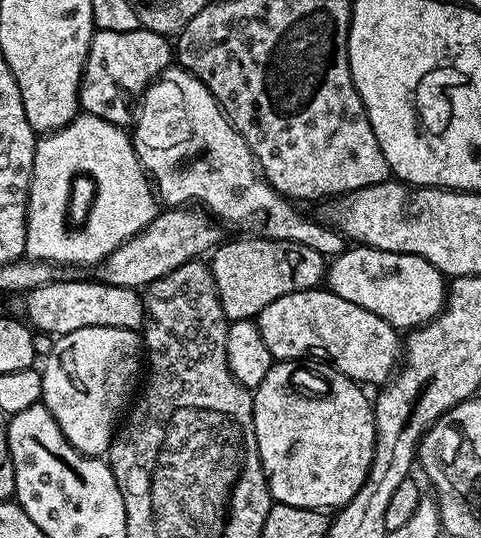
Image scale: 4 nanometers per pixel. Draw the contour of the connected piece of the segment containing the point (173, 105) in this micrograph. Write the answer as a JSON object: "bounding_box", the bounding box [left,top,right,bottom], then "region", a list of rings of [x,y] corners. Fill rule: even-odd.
{"bounding_box":[130,66,348,258],"region":[[[169,66],[144,89],[138,100],[138,111],[134,116],[130,137],[141,166],[154,185],[155,195],[165,205],[188,206],[195,202],[225,225],[252,224],[257,220],[264,224],[262,232],[269,240],[298,242],[302,246],[310,246],[310,250],[318,250],[325,258],[340,256],[348,247],[347,239],[337,229],[332,230],[312,220],[304,220],[296,209],[299,207],[289,197],[280,195],[268,185],[268,181],[257,169],[250,146],[246,146],[242,134],[234,130],[228,115],[218,106],[214,94],[210,94],[210,90],[206,90],[206,86],[202,86],[202,82],[198,82],[198,78],[194,78],[184,68]]]}

